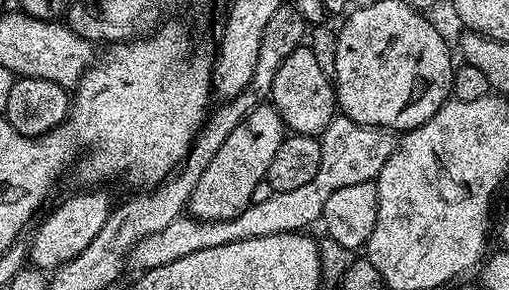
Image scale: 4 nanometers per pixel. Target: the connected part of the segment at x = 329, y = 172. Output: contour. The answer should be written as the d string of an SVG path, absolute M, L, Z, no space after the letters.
M341 115L335 116L330 126L320 135L320 171L316 171L309 183L296 191L271 192L264 203L251 203L232 219L223 221L197 221L194 217L183 215L172 219L164 231L148 235L138 243L132 254L132 262L138 271L164 267L164 263L176 263L192 251L208 251L208 247L224 247L224 243L236 243L244 239L260 239L264 235L297 233L309 230L313 221L317 222L324 211L324 203L340 187L352 187L355 183L377 182L380 171L396 148L395 134L389 129L373 129L371 125L361 125Z

